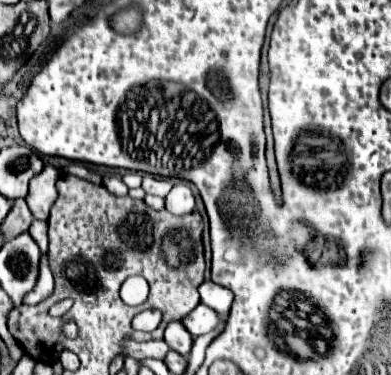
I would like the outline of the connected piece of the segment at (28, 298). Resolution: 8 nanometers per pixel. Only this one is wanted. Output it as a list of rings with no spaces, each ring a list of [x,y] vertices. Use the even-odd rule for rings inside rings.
[[[41,255],[39,261],[39,279],[35,283],[35,289],[31,293],[27,293],[23,299],[27,305],[37,305],[39,301],[47,299],[53,293],[53,273],[49,269],[49,257]]]

